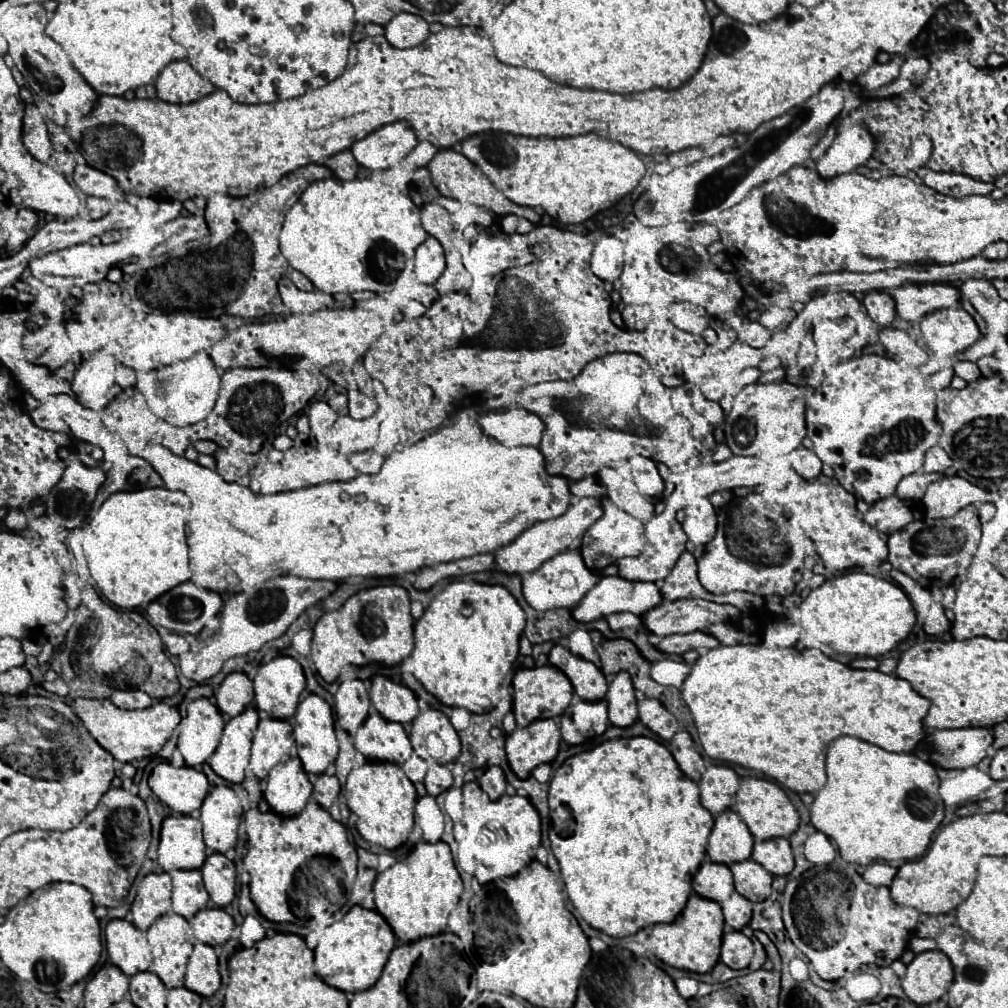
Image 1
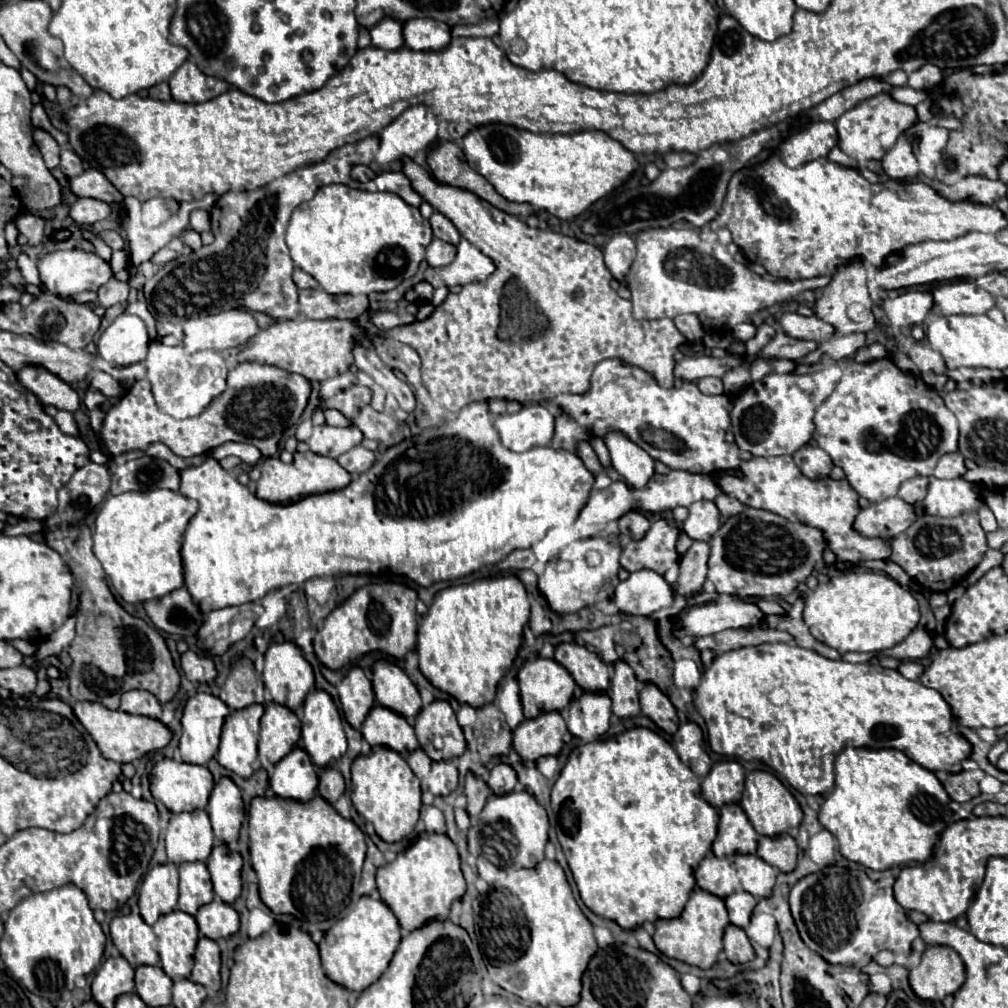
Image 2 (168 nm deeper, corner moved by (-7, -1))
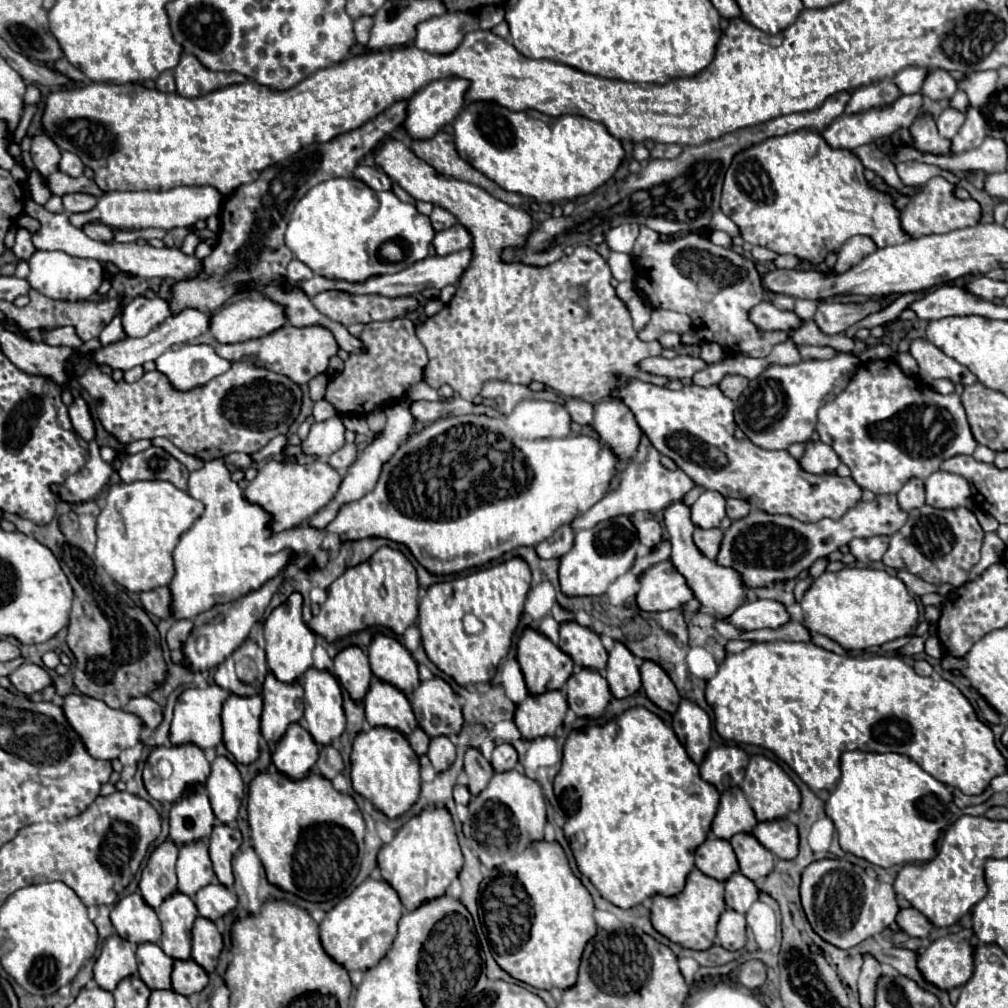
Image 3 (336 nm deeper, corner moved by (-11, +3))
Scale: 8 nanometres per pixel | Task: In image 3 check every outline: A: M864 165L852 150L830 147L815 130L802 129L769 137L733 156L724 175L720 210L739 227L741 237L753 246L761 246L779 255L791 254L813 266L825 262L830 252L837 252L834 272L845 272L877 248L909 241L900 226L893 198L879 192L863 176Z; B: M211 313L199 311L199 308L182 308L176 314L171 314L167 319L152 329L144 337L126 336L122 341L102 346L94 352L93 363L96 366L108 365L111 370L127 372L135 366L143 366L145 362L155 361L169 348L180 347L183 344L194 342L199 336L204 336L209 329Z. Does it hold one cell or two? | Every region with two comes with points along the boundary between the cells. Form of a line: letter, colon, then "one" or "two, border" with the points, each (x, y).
A: two, border (877, 247), (866, 234), (855, 234), (837, 252)
B: one

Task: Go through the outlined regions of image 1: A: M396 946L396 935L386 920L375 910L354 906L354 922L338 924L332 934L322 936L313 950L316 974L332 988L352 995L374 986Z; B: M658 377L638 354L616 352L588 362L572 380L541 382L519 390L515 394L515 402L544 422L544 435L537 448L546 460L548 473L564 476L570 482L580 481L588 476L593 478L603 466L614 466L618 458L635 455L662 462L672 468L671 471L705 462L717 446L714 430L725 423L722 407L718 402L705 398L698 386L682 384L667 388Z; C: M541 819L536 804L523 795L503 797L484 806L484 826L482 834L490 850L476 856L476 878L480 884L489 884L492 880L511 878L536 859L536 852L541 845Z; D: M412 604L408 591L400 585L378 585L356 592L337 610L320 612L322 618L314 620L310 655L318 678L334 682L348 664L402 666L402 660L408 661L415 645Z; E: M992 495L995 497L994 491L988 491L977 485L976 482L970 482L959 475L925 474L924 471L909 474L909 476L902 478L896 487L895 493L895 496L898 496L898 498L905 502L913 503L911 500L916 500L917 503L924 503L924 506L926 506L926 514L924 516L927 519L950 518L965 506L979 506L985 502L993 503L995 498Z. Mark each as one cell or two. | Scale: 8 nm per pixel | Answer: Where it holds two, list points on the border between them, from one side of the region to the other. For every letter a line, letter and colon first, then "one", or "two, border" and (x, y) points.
A: one
B: one
C: one
D: one
E: two, border (943, 476), (933, 481), (926, 488), (920, 501)

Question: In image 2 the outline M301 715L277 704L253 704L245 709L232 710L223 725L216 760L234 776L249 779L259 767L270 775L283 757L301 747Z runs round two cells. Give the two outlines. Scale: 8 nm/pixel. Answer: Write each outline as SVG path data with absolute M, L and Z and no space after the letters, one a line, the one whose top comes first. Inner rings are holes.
M267 703L258 742L259 767L270 775L283 757L301 747L301 715L287 707Z
M267 703L232 710L223 725L216 760L234 776L249 779L259 768L258 742Z

